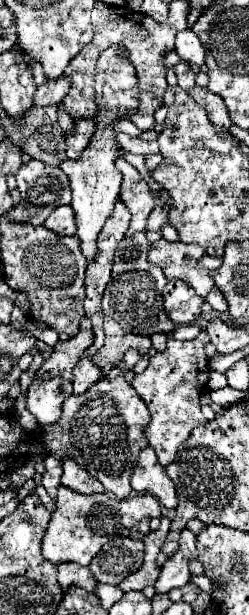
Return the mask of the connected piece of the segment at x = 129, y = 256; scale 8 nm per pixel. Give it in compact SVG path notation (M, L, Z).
M137 232L131 238L123 238L115 250L111 282L107 284L103 294L103 314L119 322L125 332L141 336L151 336L155 332L171 332L175 328L163 310L161 298L161 290L167 284L167 278L163 276L163 270L159 266L147 262L147 252L149 240L145 238L145 232Z

